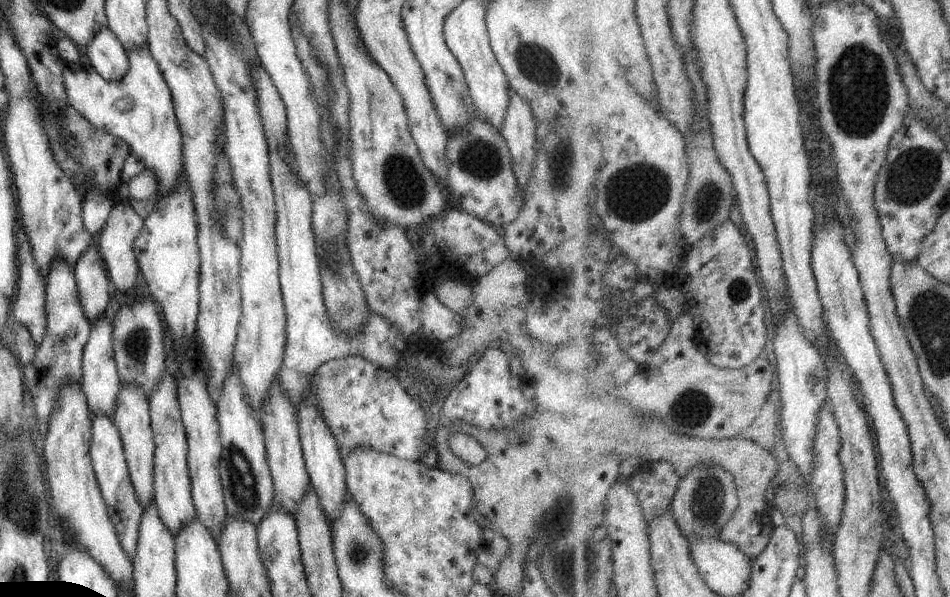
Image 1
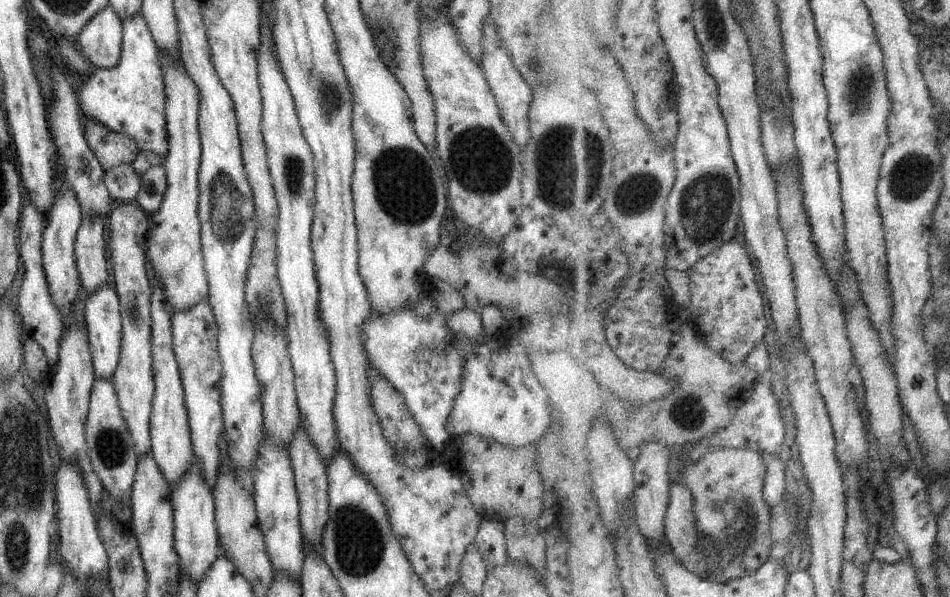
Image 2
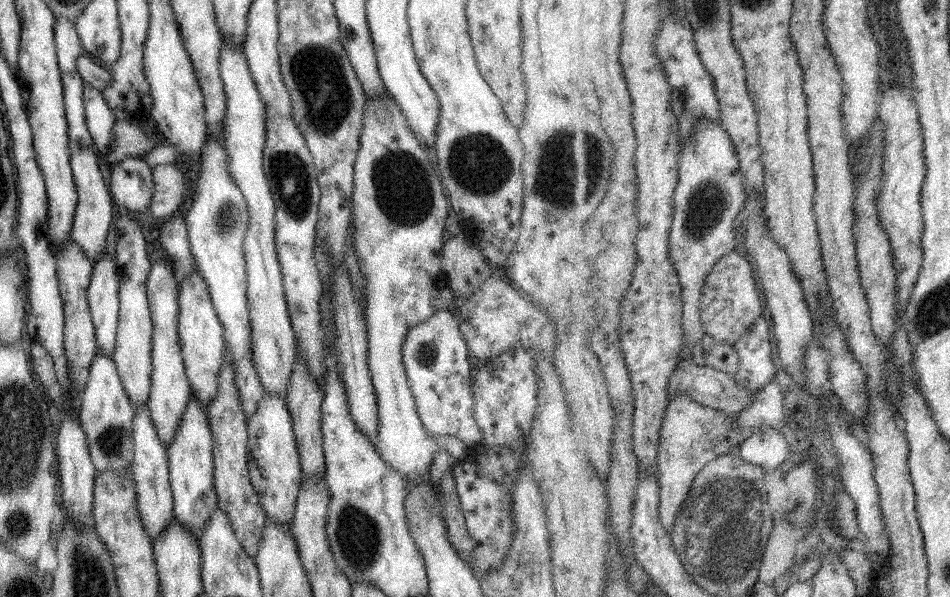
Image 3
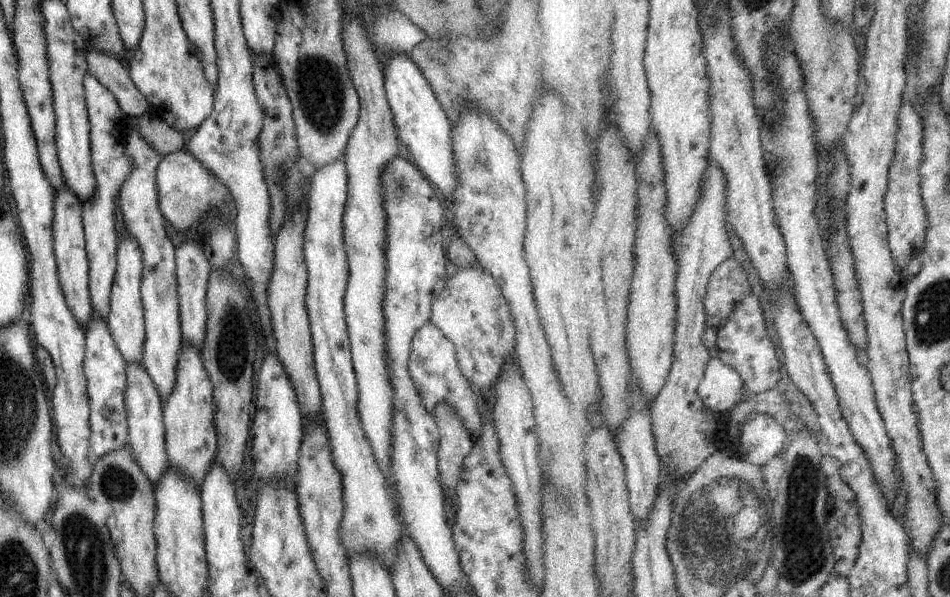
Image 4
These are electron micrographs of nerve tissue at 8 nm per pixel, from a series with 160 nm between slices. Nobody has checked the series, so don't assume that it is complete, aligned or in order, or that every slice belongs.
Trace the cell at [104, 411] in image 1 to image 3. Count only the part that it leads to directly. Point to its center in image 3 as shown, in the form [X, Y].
[102, 298]

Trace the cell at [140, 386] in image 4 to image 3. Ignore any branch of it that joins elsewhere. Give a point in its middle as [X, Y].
[149, 468]

